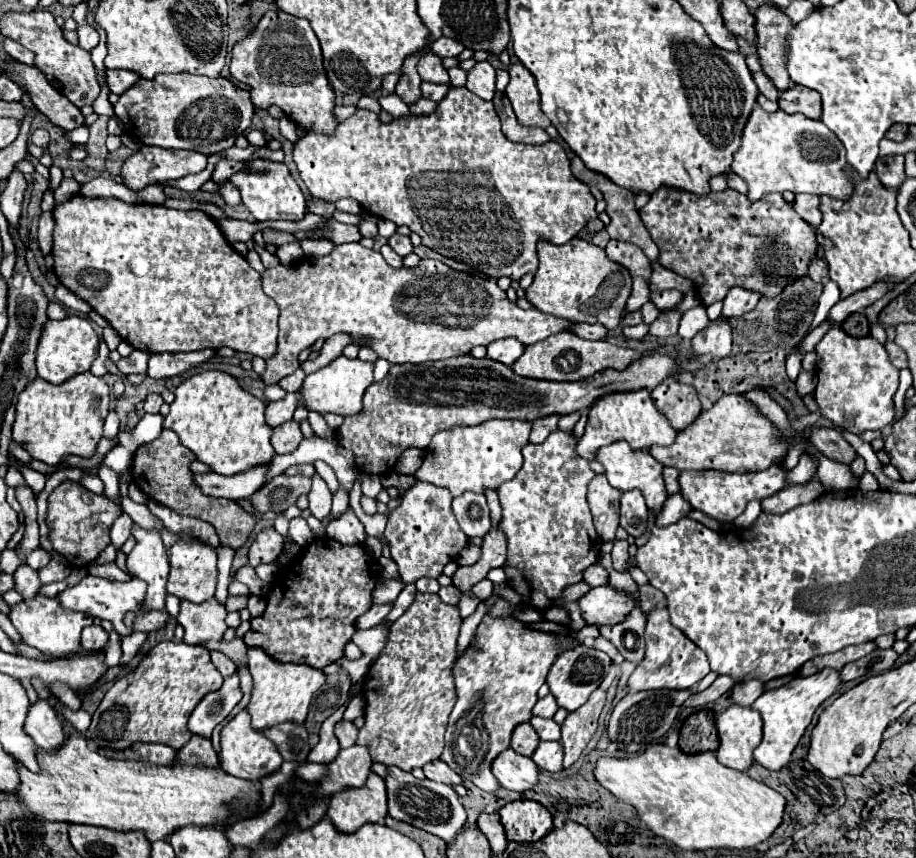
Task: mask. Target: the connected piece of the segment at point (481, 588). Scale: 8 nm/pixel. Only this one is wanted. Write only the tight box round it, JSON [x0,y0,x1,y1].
[472,578,493,601]

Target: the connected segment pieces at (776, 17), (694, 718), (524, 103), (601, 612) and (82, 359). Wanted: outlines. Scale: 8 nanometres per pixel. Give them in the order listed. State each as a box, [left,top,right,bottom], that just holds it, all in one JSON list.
[[754,5,794,91],[678,709,718,753],[506,63,550,129],[576,587,634,625],[36,315,98,383]]

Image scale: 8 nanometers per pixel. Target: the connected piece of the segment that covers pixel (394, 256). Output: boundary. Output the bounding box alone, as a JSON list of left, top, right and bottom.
[380,243,402,267]

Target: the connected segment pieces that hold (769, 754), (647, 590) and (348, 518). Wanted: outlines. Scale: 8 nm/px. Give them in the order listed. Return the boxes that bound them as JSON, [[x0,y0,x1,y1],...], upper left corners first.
[[752,669,840,771],[640,585,666,613],[326,511,366,545]]

